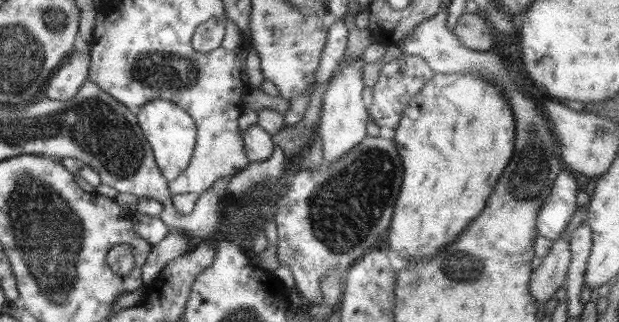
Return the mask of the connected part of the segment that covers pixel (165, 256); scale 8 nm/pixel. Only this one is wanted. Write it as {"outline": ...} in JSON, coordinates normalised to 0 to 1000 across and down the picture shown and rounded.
{"outline":[[[273,720],[255,758],[244,761],[242,789],[229,835],[231,882],[241,885],[255,863],[271,814],[297,792],[307,770],[305,742],[297,720]]]}

